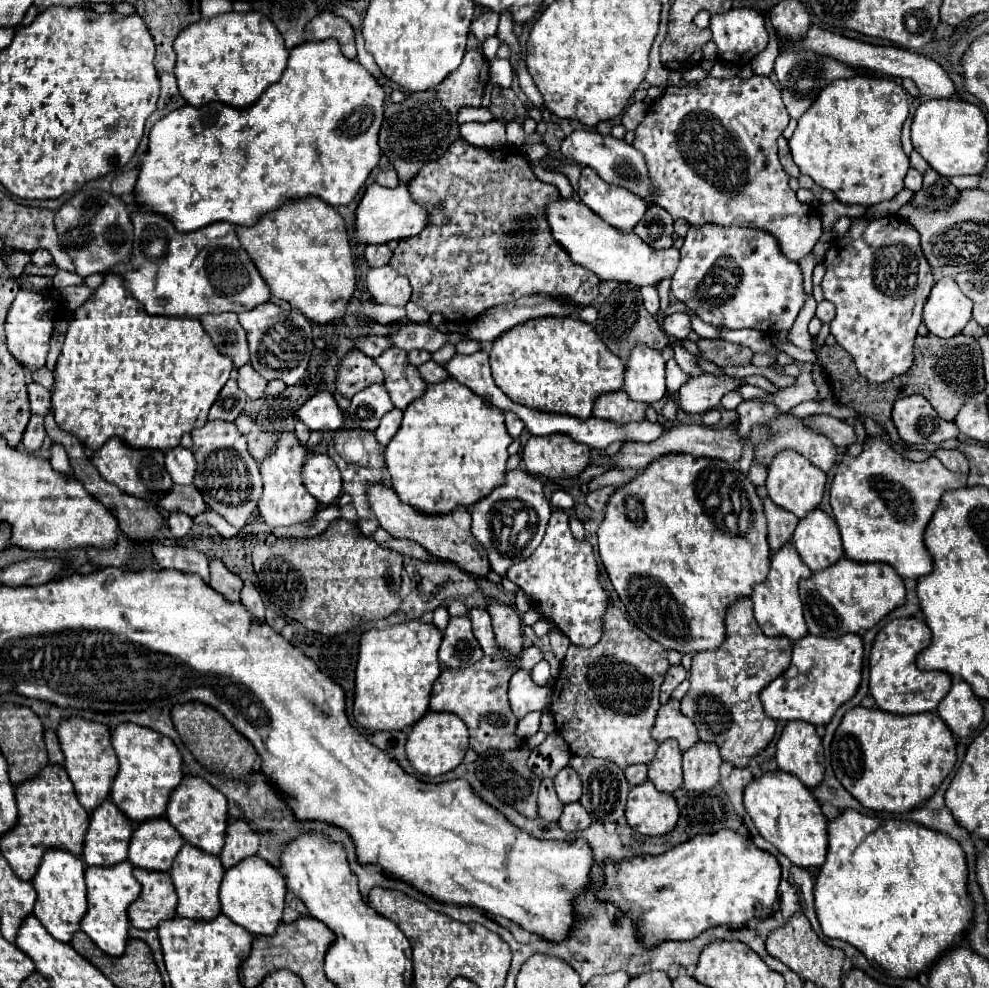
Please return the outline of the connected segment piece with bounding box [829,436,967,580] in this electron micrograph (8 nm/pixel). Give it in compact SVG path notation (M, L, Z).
M869 436L861 456L851 458L845 454L843 462L837 466L837 474L831 484L831 508L833 516L839 524L841 538L843 538L843 548L845 548L845 558L855 560L855 562L883 562L895 568L895 572L901 578L911 578L919 580L921 576L927 576L933 570L933 558L923 542L923 532L933 516L933 512L939 506L939 500L943 492L953 490L953 488L963 488L967 484L965 474L949 472L941 460L935 456L929 456L923 462L913 462L893 448L889 448L881 438Z

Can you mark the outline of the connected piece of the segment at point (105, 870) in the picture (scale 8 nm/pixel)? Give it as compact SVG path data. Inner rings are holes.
M121 862L115 866L87 866L85 868L89 910L87 910L87 916L83 916L83 920L81 920L81 930L107 956L121 956L125 952L125 946L127 946L127 938L129 938L127 908L141 894L141 884L133 878L131 868L133 866L129 862Z

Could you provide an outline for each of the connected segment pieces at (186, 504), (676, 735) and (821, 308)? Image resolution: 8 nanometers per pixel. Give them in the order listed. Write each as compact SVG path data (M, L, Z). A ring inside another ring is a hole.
M195 484L173 486L173 492L169 492L169 496L163 496L161 504L157 504L157 506L163 510L169 510L169 512L181 510L181 512L189 514L191 518L209 510L209 506L205 504L205 500L203 500L203 496Z
M669 700L669 704L663 704L659 708L657 722L651 734L657 742L665 742L669 738L677 740L681 752L685 752L699 740L699 736L695 724L681 712L679 704L679 700Z
M823 300L823 302L817 304L817 318L819 318L823 324L829 324L829 322L833 320L833 316L835 316L835 308L833 308L831 302Z

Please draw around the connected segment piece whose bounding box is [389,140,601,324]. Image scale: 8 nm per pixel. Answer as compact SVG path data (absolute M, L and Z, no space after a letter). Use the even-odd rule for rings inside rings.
M457 140L441 160L429 162L427 168L421 168L421 172L409 182L409 190L417 202L433 210L431 224L421 234L399 240L389 266L409 278L413 286L411 300L429 308L429 312L439 312L449 322L467 324L489 308L523 296L541 294L585 308L599 294L601 280L587 268L579 268L569 260L563 248L555 244L549 224L545 224L545 216L541 216L541 208L551 200L557 200L559 190L537 180L527 158L519 150L485 150L471 146L465 140Z

